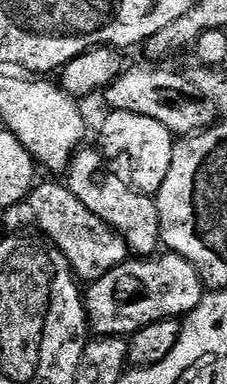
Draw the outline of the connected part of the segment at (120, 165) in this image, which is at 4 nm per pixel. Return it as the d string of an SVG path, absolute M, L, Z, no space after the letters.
M111 110L108 115L99 130L97 143L103 157L113 164L118 173L129 176L131 185L142 194L158 194L161 184L165 184L165 176L169 176L169 164L173 164L176 139L169 132L169 128L165 128L165 124L149 120L149 116L120 110Z

